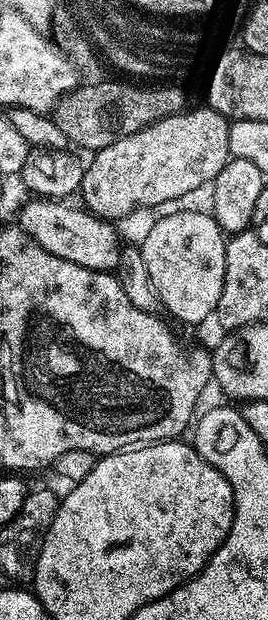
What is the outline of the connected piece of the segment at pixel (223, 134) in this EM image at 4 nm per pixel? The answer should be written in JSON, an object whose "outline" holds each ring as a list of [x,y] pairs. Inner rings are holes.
{"outline":[[[202,105],[195,111],[183,109],[177,115],[149,123],[131,135],[112,141],[112,145],[101,147],[93,152],[91,159],[94,160],[85,164],[82,173],[80,196],[85,210],[91,215],[99,215],[101,219],[119,221],[125,215],[132,214],[137,207],[158,207],[161,203],[170,203],[173,199],[182,199],[192,194],[197,187],[205,188],[213,184],[220,169],[224,169],[226,162],[232,158],[228,149],[229,128],[230,123],[225,115],[213,111],[209,105]]]}

